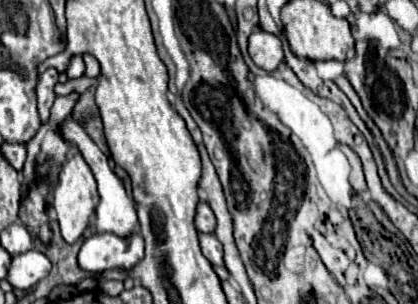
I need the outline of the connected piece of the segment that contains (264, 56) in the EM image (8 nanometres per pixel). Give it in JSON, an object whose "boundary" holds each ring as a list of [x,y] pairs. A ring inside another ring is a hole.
{"boundary":[[[257,28],[249,36],[249,54],[251,54],[253,62],[267,72],[275,72],[275,68],[279,68],[283,64],[281,40],[275,34],[269,34],[261,28]]]}

